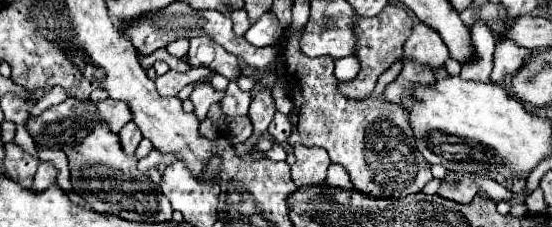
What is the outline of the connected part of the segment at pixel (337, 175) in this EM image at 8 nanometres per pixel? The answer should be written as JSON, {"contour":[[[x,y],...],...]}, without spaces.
{"contour":[[[332,166],[328,170],[328,180],[326,180],[332,188],[342,188],[342,190],[352,190],[352,184],[348,182],[348,174],[344,168],[340,166]]]}

